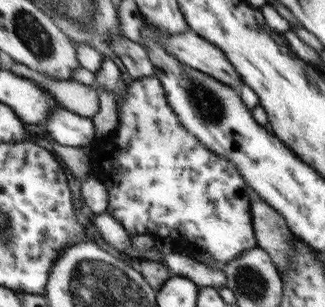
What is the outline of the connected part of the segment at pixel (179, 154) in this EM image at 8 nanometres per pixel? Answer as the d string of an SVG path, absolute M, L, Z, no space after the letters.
M156 76L142 77L134 79L130 85L128 85L127 94L123 99L116 100L119 124L113 131L114 133L110 137L112 145L114 145L111 153L99 153L94 152L90 158L92 161L92 169L96 171L96 177L104 187L106 187L109 195L109 204L107 213L120 223L120 226L128 232L130 235L139 236L144 234L155 235L160 223L166 223L170 225L172 229L176 229L180 237L184 237L194 244L196 248L202 248L206 252L210 253L212 259L216 260L220 266L236 260L239 255L242 255L248 250L258 248L256 245L256 237L254 235L254 227L252 227L252 213L250 213L250 203L248 203L249 186L239 175L238 170L221 155L216 155L213 151L210 151L205 145L202 145L195 135L192 135L180 122L178 116L174 113L174 110L170 107L168 100L166 99L166 92L162 89L162 84Z

